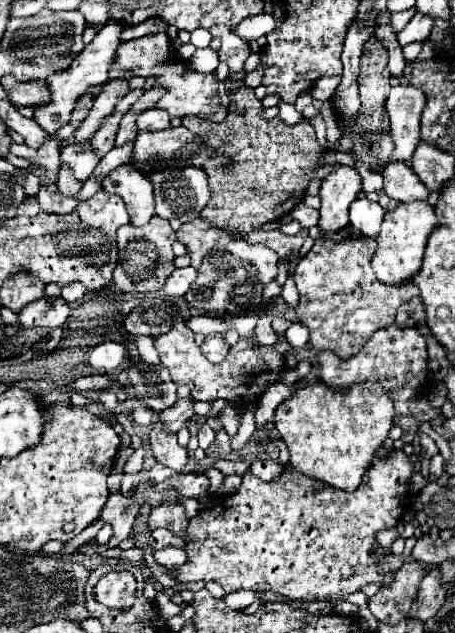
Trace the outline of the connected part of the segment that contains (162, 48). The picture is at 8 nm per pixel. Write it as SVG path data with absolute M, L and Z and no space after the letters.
M153 33L145 35L133 41L127 41L121 45L121 53L117 53L117 61L109 71L109 79L125 77L125 75L139 75L139 77L155 77L155 87L163 87L165 95L157 101L157 109L165 109L171 117L185 117L195 115L207 121L223 121L227 115L227 109L223 105L215 105L215 91L219 87L219 81L213 73L199 73L189 67L185 59L175 55L171 49L171 39L167 33Z

